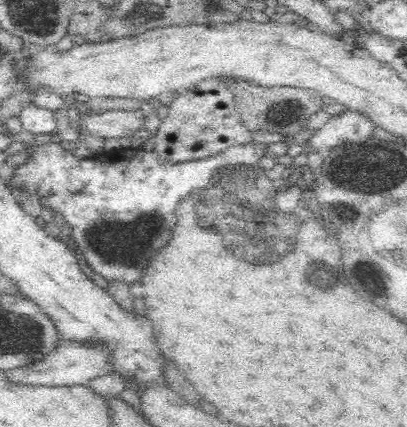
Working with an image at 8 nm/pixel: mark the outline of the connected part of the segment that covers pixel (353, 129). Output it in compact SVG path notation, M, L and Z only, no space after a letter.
M346 110L339 116L331 117L319 131L310 135L310 148L314 151L321 146L332 149L342 141L362 143L366 137L370 137L370 133L372 125L368 119L354 111Z

